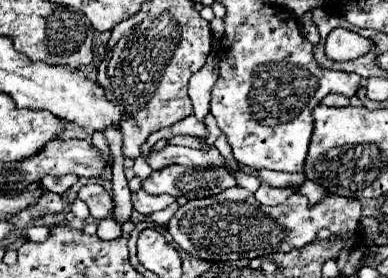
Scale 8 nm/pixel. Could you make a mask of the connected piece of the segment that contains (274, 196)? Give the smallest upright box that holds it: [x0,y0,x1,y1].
[256,185,292,205]

